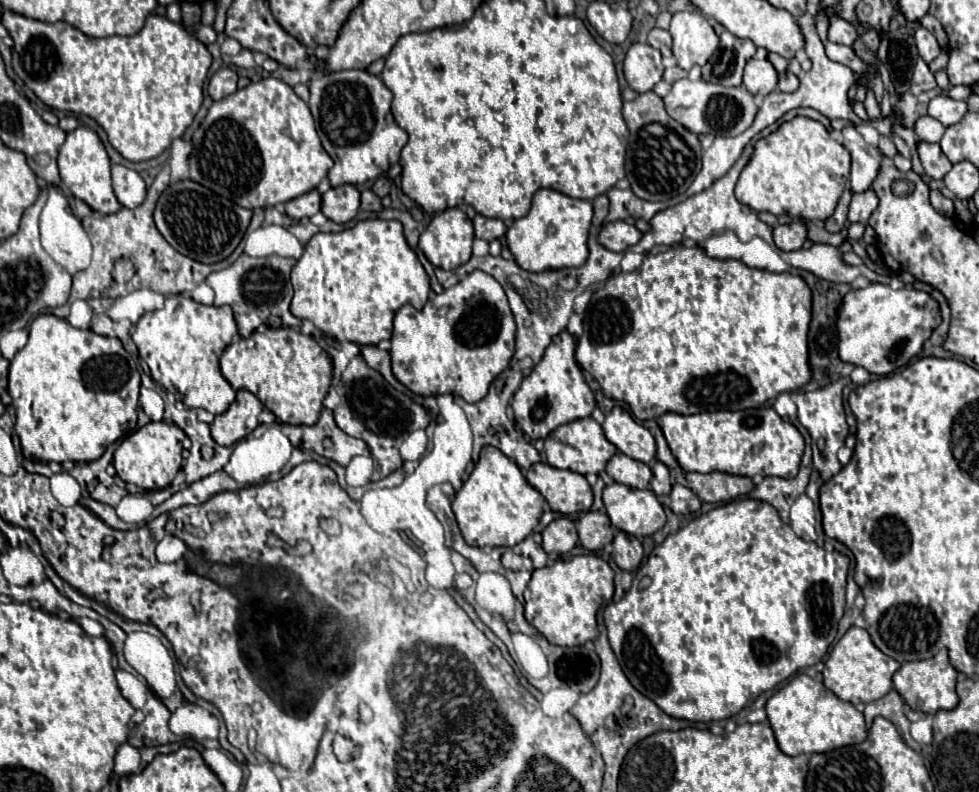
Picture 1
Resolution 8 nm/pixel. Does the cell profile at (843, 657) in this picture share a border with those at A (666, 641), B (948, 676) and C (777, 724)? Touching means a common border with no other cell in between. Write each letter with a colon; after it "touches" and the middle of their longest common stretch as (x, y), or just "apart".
A: touches (827, 652)
B: touches (892, 676)
C: touches (837, 695)

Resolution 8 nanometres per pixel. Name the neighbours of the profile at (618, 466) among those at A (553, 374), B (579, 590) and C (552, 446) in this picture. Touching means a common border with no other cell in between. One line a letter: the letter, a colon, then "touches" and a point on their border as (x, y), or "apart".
A: apart
B: apart
C: touches (608, 461)

